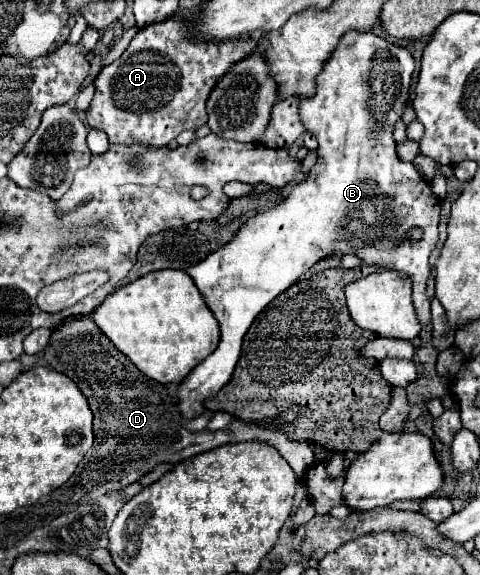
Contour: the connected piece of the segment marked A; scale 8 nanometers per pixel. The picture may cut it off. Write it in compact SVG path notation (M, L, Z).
M170 18L142 28L124 54L104 66L94 80L94 98L86 112L88 126L110 136L112 144L144 142L168 146L182 130L206 124L204 102L228 68L258 48L260 32L250 40L228 40L228 44L194 40L184 22Z

